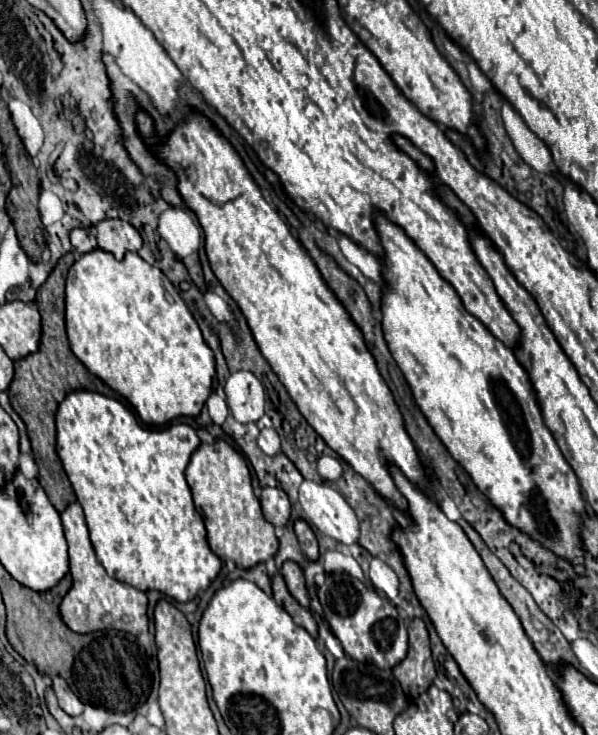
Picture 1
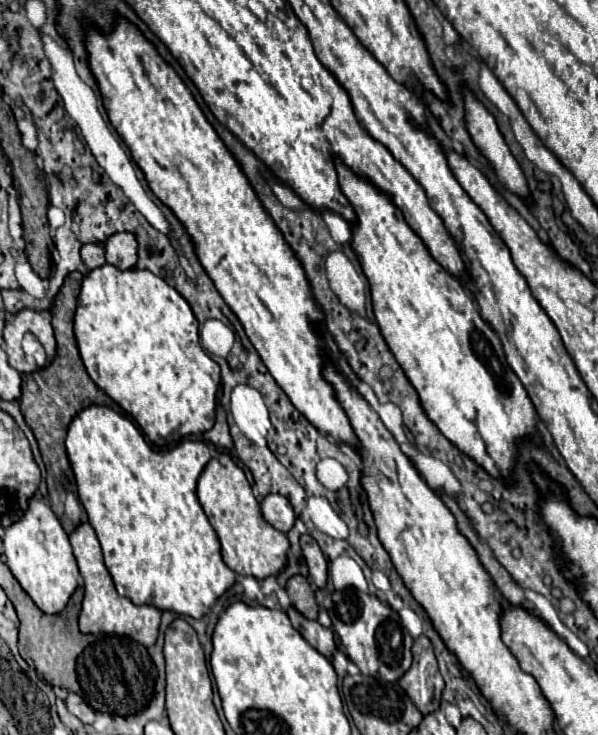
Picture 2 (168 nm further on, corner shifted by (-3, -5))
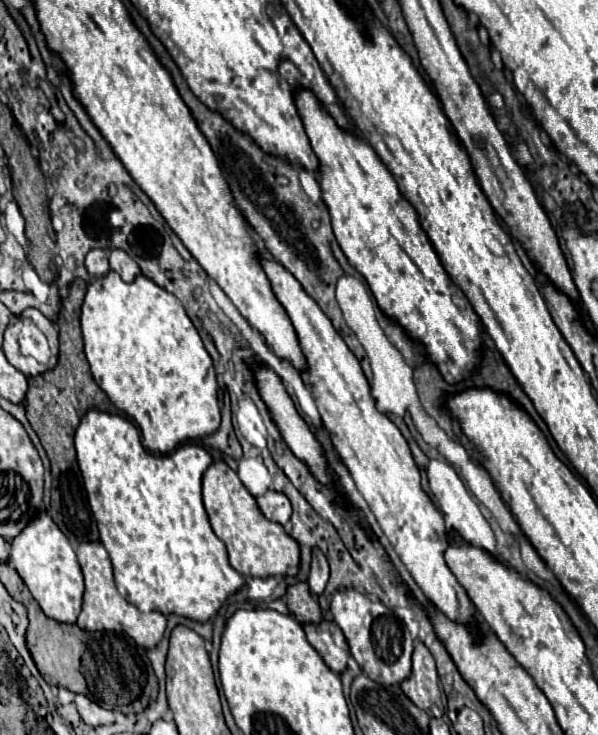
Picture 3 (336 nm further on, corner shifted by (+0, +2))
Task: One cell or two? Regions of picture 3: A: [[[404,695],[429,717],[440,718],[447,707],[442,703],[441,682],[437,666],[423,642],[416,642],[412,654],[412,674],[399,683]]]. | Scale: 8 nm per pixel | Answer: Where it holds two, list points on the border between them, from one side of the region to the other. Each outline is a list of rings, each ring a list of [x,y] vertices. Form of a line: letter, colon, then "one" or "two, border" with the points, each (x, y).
A: one

